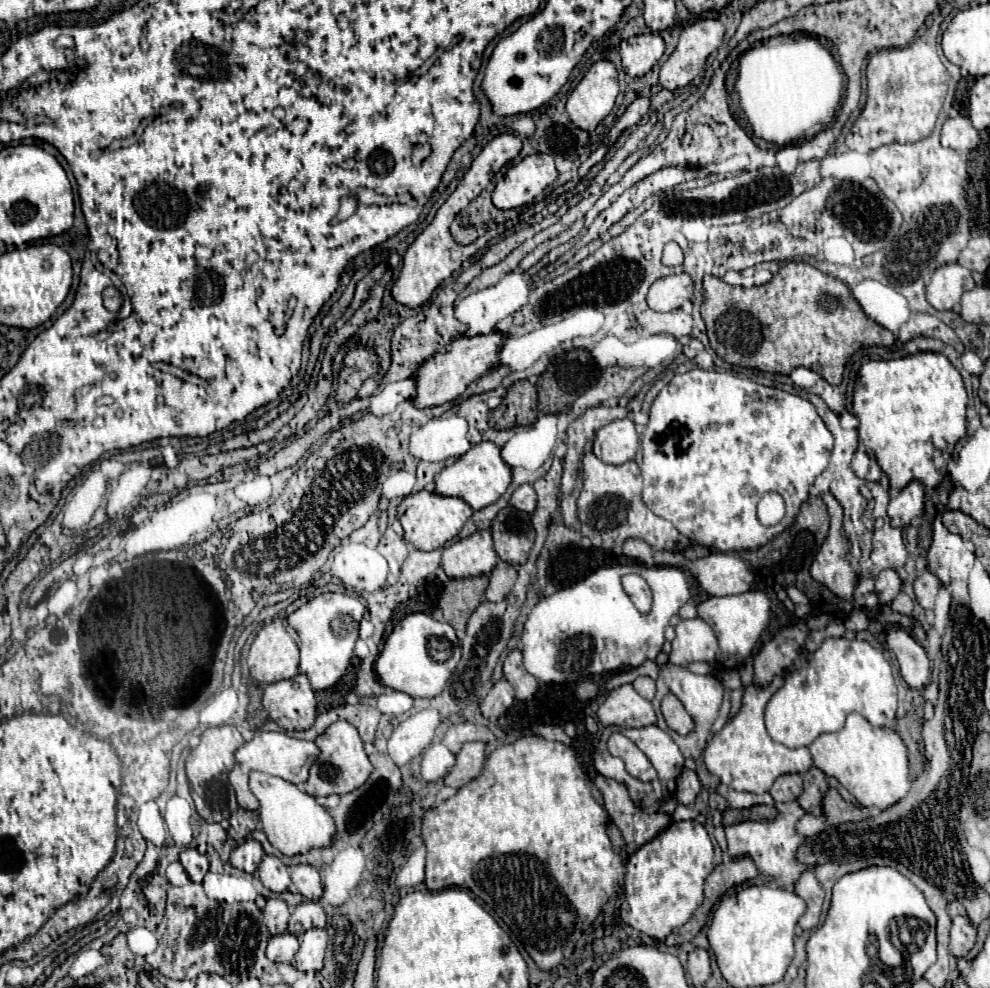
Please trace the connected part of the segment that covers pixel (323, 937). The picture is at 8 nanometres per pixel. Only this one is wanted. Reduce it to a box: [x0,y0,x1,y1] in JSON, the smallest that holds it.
[294,928,328,972]

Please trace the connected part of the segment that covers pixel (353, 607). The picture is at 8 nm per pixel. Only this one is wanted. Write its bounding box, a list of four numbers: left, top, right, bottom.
[288,592,366,690]

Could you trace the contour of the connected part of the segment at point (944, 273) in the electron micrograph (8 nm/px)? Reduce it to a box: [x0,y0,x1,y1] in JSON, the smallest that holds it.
[926,264,974,310]

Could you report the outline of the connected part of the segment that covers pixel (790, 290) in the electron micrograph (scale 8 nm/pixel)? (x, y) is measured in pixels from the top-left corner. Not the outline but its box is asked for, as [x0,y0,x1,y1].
[702,262,896,386]

